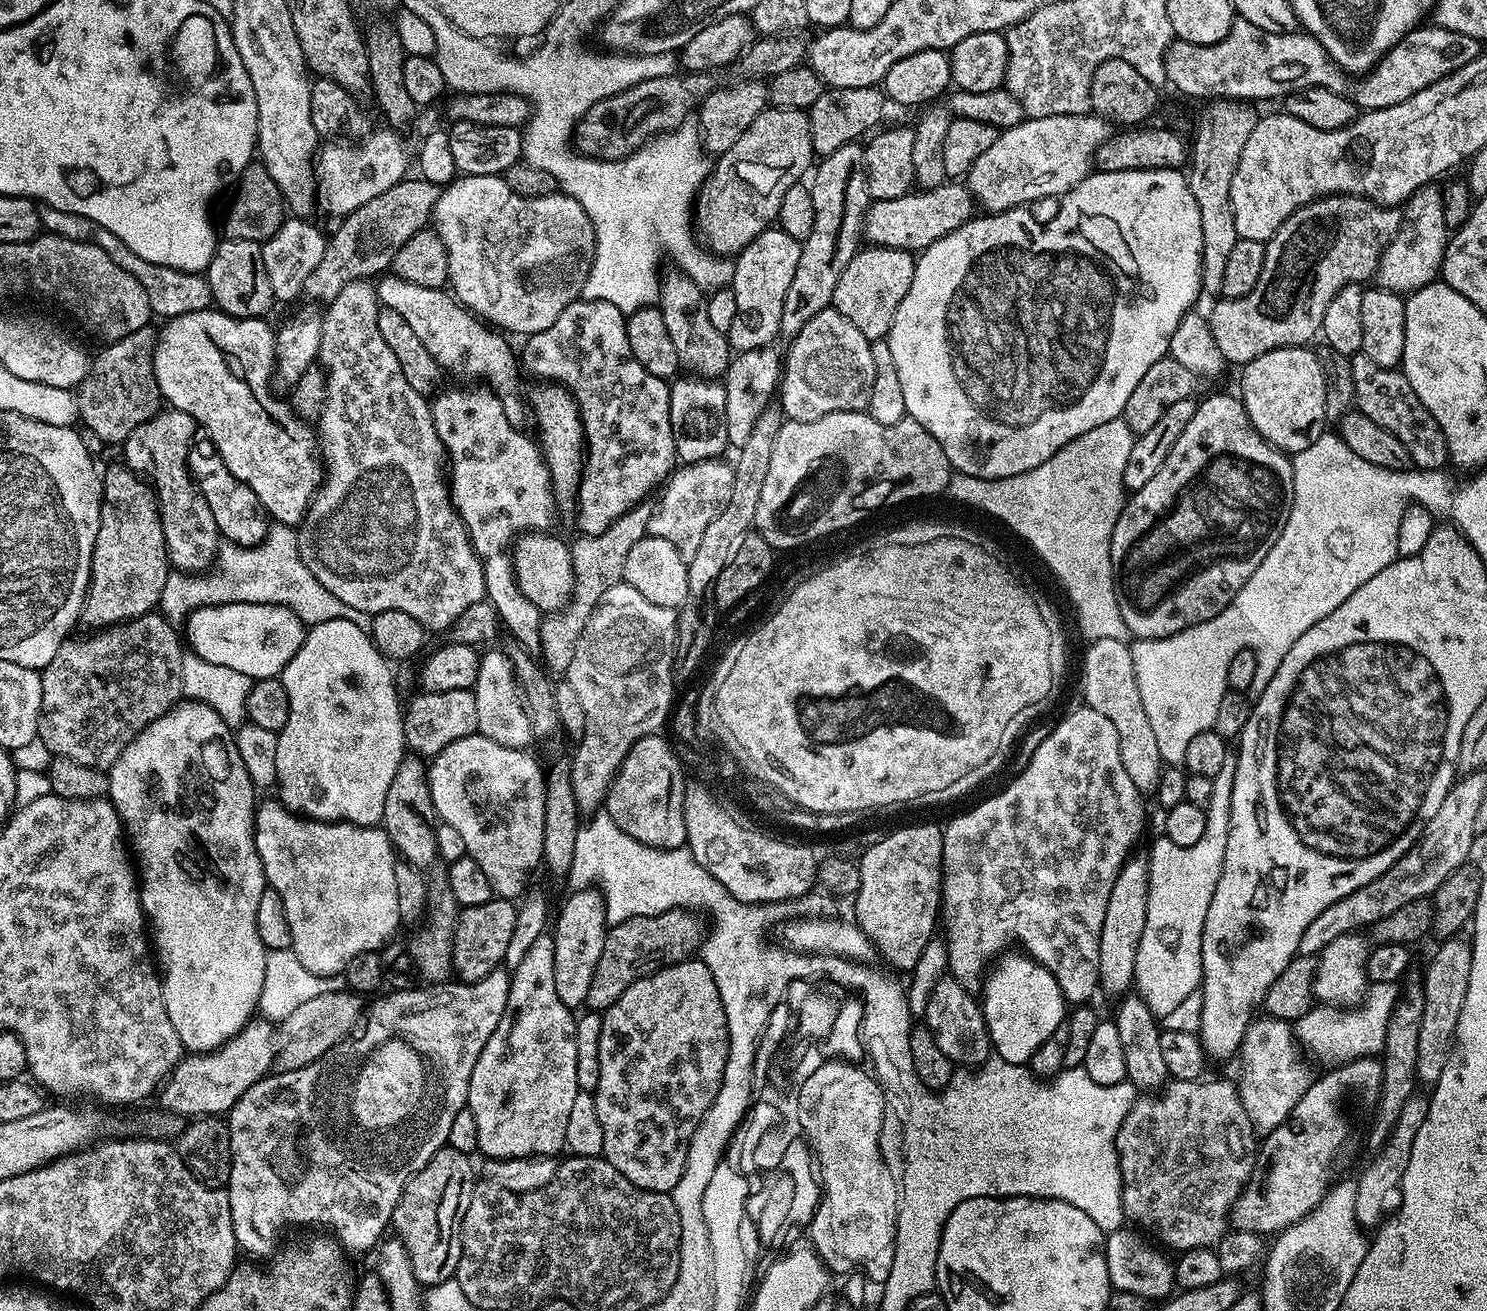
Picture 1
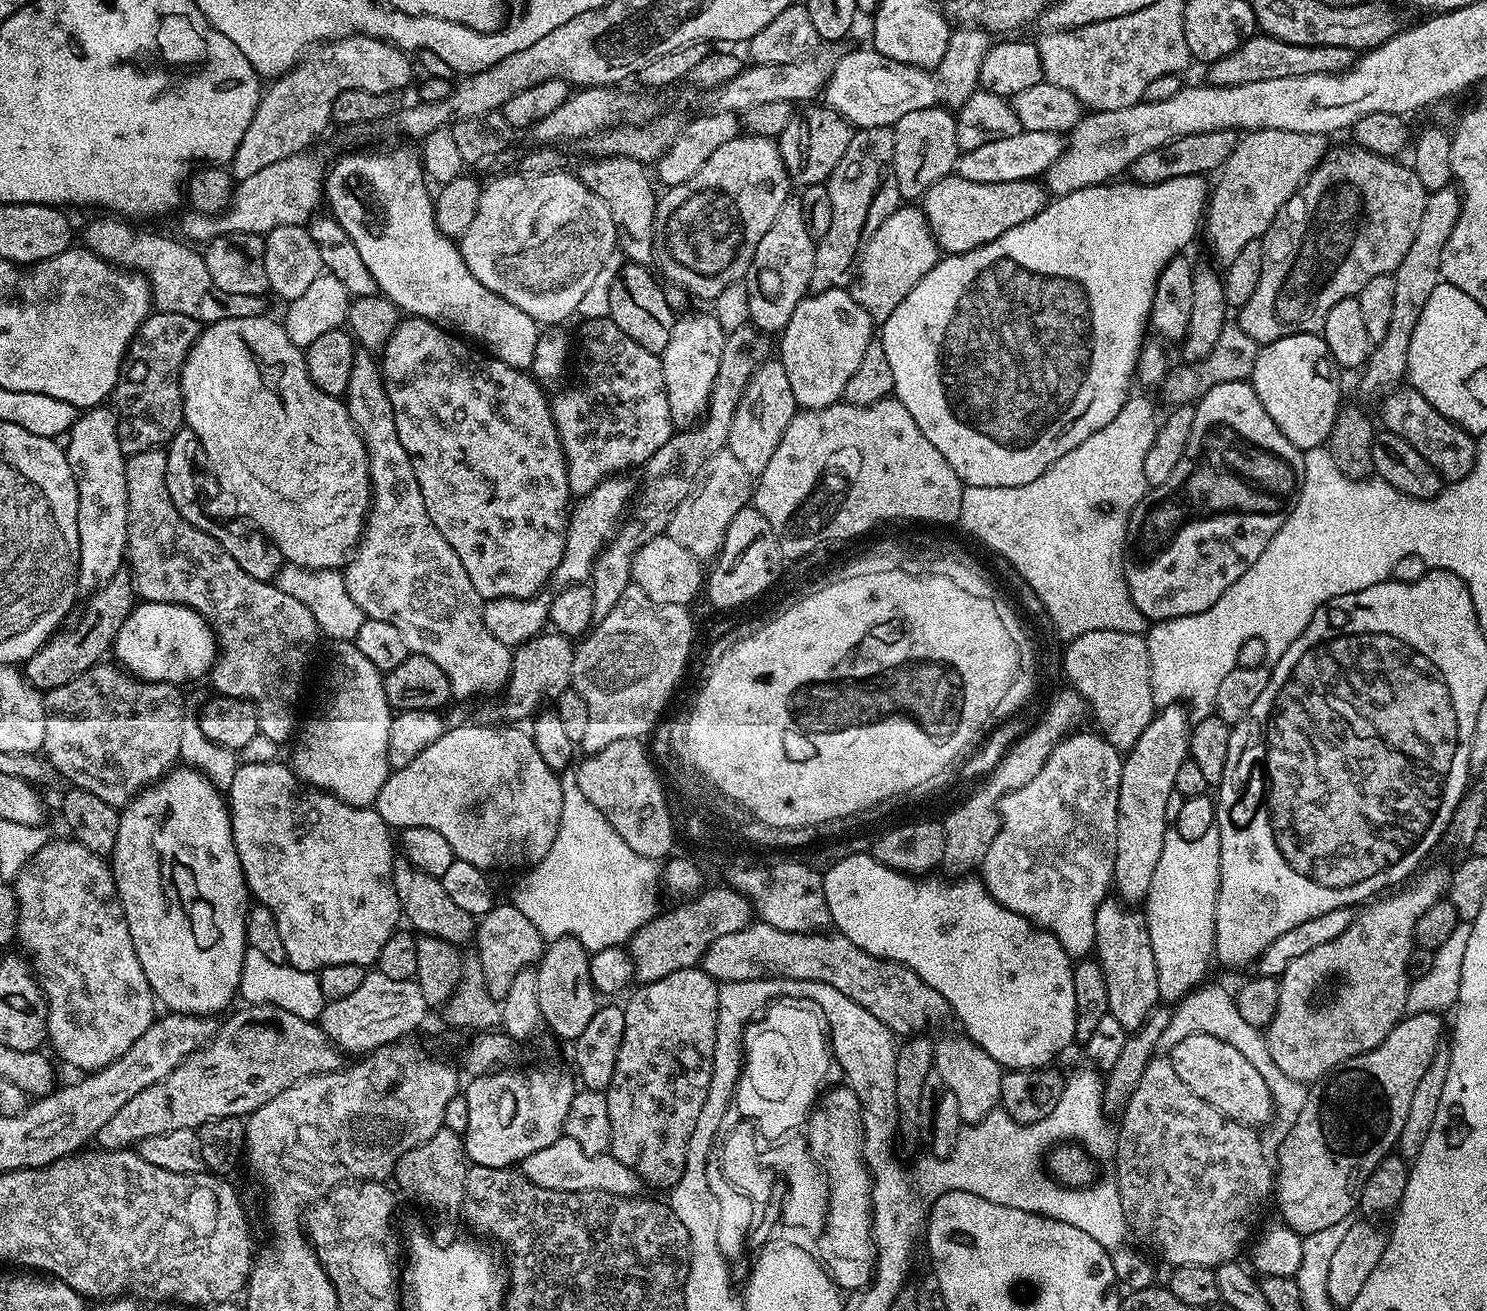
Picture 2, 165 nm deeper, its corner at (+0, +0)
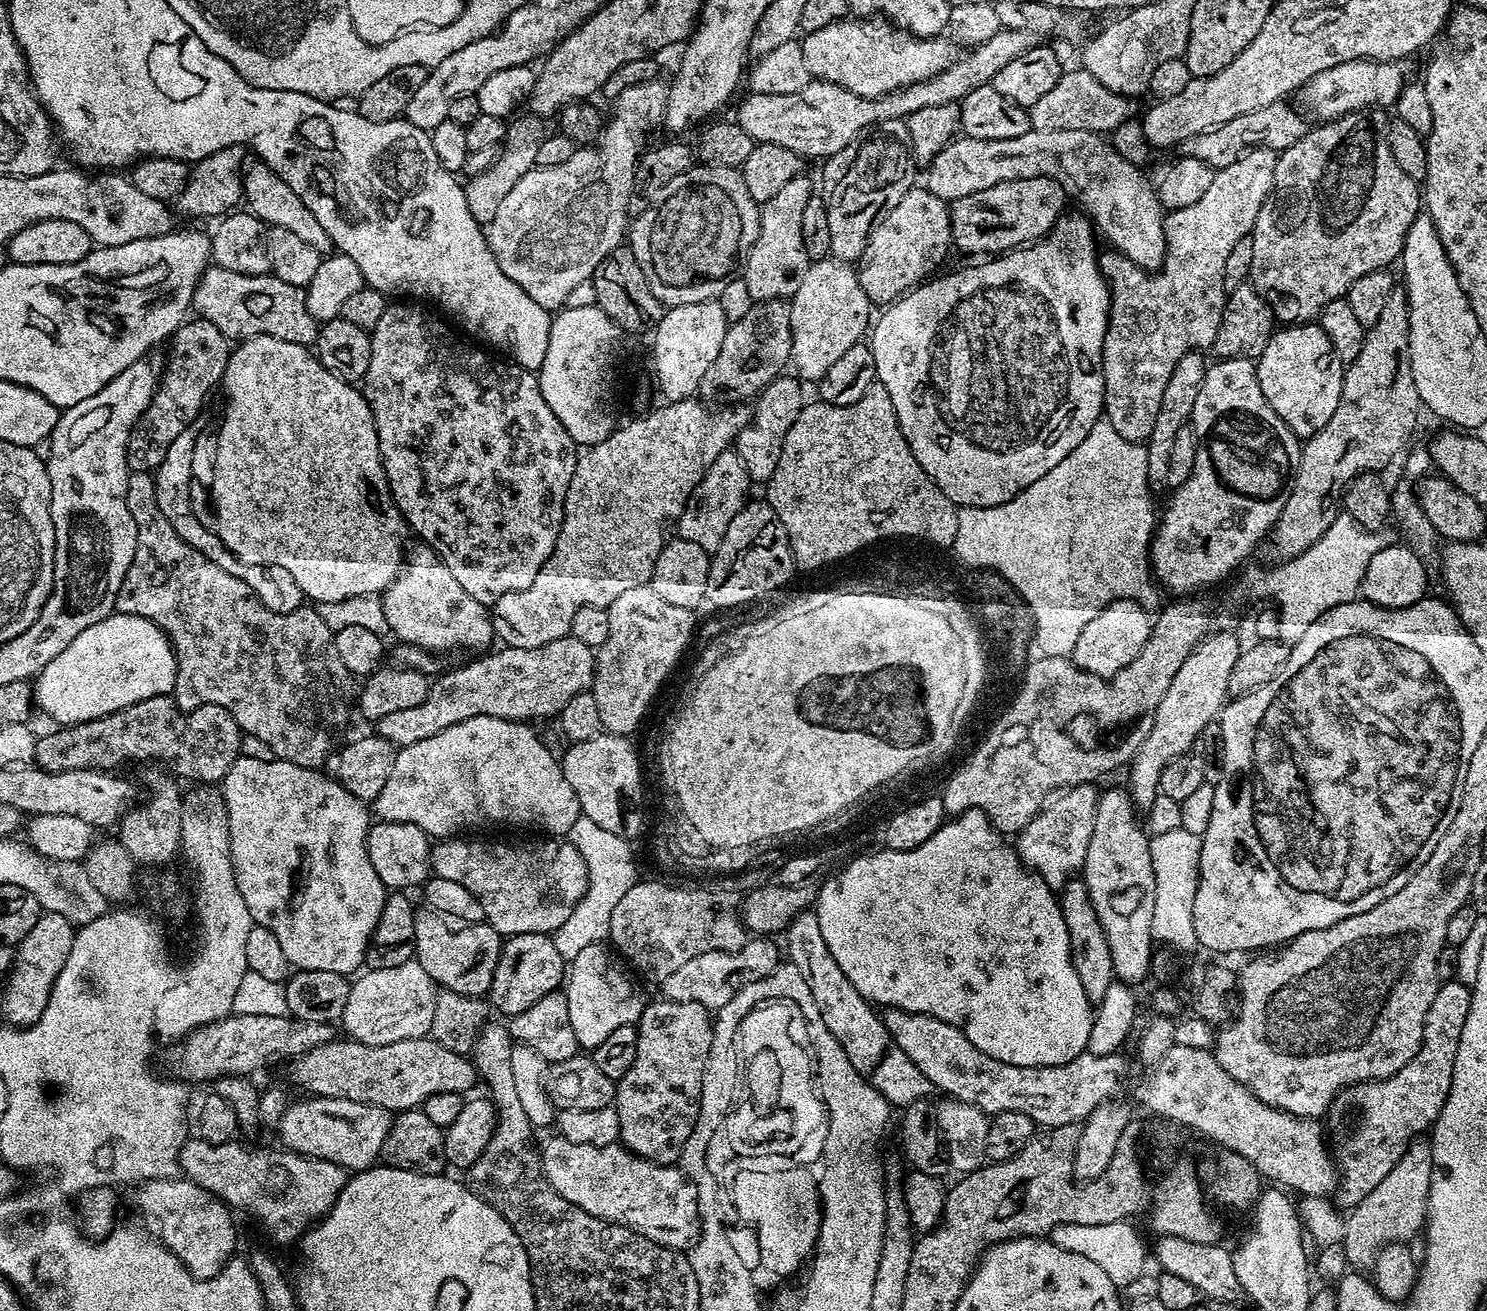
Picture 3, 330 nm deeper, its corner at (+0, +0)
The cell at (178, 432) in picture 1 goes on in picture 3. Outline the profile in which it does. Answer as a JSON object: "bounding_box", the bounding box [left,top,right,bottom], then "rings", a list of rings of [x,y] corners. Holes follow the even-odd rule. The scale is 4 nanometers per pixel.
{"bounding_box":[115,472,358,769],"rings":[[[150,472],[128,473],[126,506],[130,506],[130,518],[134,518],[134,526],[138,530],[138,542],[134,550],[134,562],[130,562],[130,570],[126,570],[126,578],[116,595],[115,611],[122,614],[145,616],[150,622],[157,624],[172,641],[172,649],[176,651],[176,686],[170,695],[180,708],[181,713],[207,704],[222,706],[222,710],[230,710],[234,722],[238,722],[241,733],[266,742],[266,746],[270,746],[275,759],[285,760],[294,766],[302,766],[303,768],[323,769],[325,767],[323,764],[327,760],[329,763],[330,757],[337,747],[336,735],[347,726],[348,715],[352,710],[354,712],[354,697],[358,692],[357,681],[352,672],[346,670],[346,665],[342,663],[342,658],[338,655],[338,646],[334,646],[332,628],[326,626],[326,622],[322,622],[319,611],[312,606],[302,606],[290,614],[274,614],[274,610],[266,610],[266,606],[262,606],[260,599],[252,593],[250,586],[246,586],[246,582],[242,582],[242,578],[234,578],[234,574],[222,570],[222,566],[216,565],[215,562],[210,562],[210,558],[206,558],[206,554],[198,554],[198,550],[194,550],[194,546],[182,542],[182,538],[178,538],[174,526],[170,526],[170,522],[166,522],[166,514],[162,514],[162,510],[158,510],[158,498],[154,498],[155,481],[155,475]]]}

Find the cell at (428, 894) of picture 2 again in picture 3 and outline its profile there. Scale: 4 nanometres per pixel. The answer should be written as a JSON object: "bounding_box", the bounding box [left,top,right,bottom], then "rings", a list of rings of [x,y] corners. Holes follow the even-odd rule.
{"bounding_box":[412,906,501,997],"rings":[[[427,906],[416,908],[412,939],[412,944],[416,947],[414,958],[420,963],[422,970],[430,974],[432,983],[441,989],[466,996],[487,997],[490,982],[494,982],[494,966],[498,966],[501,943],[500,932],[494,930],[487,922],[466,930],[464,921],[450,914],[442,914]]]}

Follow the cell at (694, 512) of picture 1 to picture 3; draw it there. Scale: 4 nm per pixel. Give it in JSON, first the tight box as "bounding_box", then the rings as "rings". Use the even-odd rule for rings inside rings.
{"bounding_box":[674,450,750,554],"rings":[[[735,450],[718,454],[718,458],[714,458],[714,462],[706,470],[700,485],[693,490],[688,505],[675,521],[674,528],[680,531],[677,532],[679,539],[694,542],[709,554],[716,552],[718,546],[722,546],[722,538],[726,538],[730,522],[734,522],[734,514],[738,514],[738,510],[742,510],[749,499],[748,488],[750,489],[750,481],[740,455]]]}

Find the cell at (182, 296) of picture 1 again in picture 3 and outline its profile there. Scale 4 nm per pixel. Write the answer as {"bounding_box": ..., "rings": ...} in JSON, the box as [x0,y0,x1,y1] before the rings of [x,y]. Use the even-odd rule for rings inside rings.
{"bounding_box":[191,266,320,346],"rings":[[[209,266],[196,282],[191,311],[199,319],[214,322],[229,342],[249,340],[251,336],[269,336],[282,338],[282,342],[312,346],[320,332],[320,324],[310,310],[306,310],[304,289],[290,286],[290,282],[282,282],[282,278],[271,274],[247,276]]]}

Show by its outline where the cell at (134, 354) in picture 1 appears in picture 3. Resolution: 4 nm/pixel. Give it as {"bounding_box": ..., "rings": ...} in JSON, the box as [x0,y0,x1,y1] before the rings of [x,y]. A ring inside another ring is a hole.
{"bounding_box":[126,318,230,473],"rings":[[[199,318],[185,319],[180,329],[170,337],[171,344],[168,364],[166,360],[154,398],[138,418],[128,439],[126,462],[129,472],[155,473],[156,468],[162,466],[162,458],[166,458],[166,450],[170,450],[174,438],[178,438],[182,430],[197,423],[196,415],[203,410],[212,387],[215,384],[217,387],[224,379],[230,342],[222,334],[222,330],[214,326],[214,322]]]}

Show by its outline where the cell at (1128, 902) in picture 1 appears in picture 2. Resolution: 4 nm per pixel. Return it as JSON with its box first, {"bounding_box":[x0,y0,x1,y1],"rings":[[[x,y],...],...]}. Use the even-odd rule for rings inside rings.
{"bounding_box":[1112,704,1190,906],"rings":[[[1167,704],[1142,730],[1138,742],[1123,757],[1122,782],[1118,786],[1118,842],[1112,882],[1114,892],[1129,906],[1140,906],[1148,899],[1154,866],[1162,858],[1162,846],[1170,824],[1166,820],[1166,798],[1176,790],[1174,778],[1178,766],[1188,755],[1190,716],[1180,704]]]}

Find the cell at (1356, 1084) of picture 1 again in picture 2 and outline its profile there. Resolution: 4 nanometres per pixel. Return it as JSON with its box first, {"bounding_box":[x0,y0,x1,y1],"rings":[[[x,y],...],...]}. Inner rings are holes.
{"bounding_box":[1274,1012,1444,1237],"rings":[[[1413,1012],[1405,1015],[1404,1019],[1396,1023],[1394,1030],[1390,1030],[1390,1034],[1377,1048],[1342,1062],[1332,1072],[1327,1072],[1307,1089],[1302,1114],[1298,1114],[1294,1126],[1286,1134],[1278,1152],[1278,1166],[1274,1169],[1274,1201],[1276,1200],[1277,1206],[1280,1207],[1279,1219],[1293,1231],[1299,1233],[1301,1237],[1309,1236],[1314,1230],[1326,1230],[1326,1226],[1334,1226],[1334,1222],[1348,1220],[1351,1212],[1357,1211],[1362,1186],[1366,1186],[1366,1178],[1370,1178],[1370,1174],[1374,1174],[1376,1167],[1396,1148],[1398,1138],[1402,1134],[1402,1126],[1406,1126],[1406,1114],[1410,1114],[1410,1098],[1414,1098],[1414,1089],[1417,1088],[1418,1082],[1422,1082],[1422,1074],[1426,1074],[1426,1070],[1430,1070],[1437,1052],[1441,1051],[1440,1035],[1444,1032],[1444,1024],[1440,1019],[1442,1016],[1438,1012]]]}

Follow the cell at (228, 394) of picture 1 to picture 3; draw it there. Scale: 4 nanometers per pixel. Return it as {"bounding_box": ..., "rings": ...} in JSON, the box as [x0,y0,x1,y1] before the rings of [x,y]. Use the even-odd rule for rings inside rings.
{"bounding_box":[212,336,406,605],"rings":[[[251,336],[249,340],[241,340],[229,351],[228,361],[226,362],[226,370],[224,371],[224,379],[222,381],[222,389],[224,388],[224,417],[220,420],[220,433],[216,436],[216,465],[212,468],[212,496],[216,499],[216,520],[220,523],[218,534],[222,538],[222,542],[232,552],[236,553],[238,558],[242,558],[246,562],[254,562],[255,564],[273,564],[274,566],[283,566],[286,570],[290,570],[294,582],[298,582],[298,586],[304,591],[305,597],[309,601],[315,602],[317,605],[326,602],[342,602],[346,598],[358,598],[359,596],[375,596],[383,593],[385,588],[390,586],[390,582],[394,582],[394,578],[399,574],[402,565],[406,560],[406,548],[404,552],[404,532],[406,533],[406,525],[403,516],[400,515],[398,506],[392,497],[392,491],[388,485],[386,478],[386,470],[382,466],[382,454],[378,446],[378,430],[374,422],[374,414],[370,410],[370,406],[366,402],[363,391],[356,384],[348,384],[342,378],[334,378],[334,374],[330,374],[330,370],[326,370],[326,366],[322,366],[322,362],[316,357],[315,351],[311,347],[295,344],[294,342],[282,342],[282,338],[270,338],[269,336]]]}

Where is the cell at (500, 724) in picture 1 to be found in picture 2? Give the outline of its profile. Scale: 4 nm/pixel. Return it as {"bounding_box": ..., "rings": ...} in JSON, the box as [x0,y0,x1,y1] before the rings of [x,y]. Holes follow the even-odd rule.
{"bounding_box":[342,350,513,700],"rings":[[[367,350],[357,351],[354,366],[350,366],[346,403],[350,418],[360,431],[364,449],[368,451],[368,473],[372,479],[372,502],[368,518],[364,521],[364,534],[342,568],[346,594],[354,598],[354,603],[363,610],[367,619],[398,626],[409,653],[430,658],[440,666],[442,674],[449,679],[451,695],[456,700],[499,693],[512,673],[513,649],[498,642],[498,638],[486,630],[486,622],[482,618],[484,600],[478,590],[474,590],[474,582],[470,582],[470,574],[466,574],[458,554],[454,554],[454,546],[442,538],[438,526],[434,526],[434,522],[430,522],[430,514],[426,514],[426,502],[422,502],[422,490],[418,490],[412,460],[402,442],[398,442],[394,410],[380,376],[377,357]]]}

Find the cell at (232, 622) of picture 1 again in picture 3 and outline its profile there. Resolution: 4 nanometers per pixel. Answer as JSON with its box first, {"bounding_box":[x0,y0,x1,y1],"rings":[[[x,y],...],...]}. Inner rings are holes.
{"bounding_box":[34,611,176,726],"rings":[[[113,611],[112,615],[102,618],[102,622],[94,622],[94,626],[86,626],[50,666],[46,666],[34,680],[34,700],[55,723],[60,726],[84,724],[88,720],[97,720],[109,716],[111,712],[122,710],[126,706],[134,706],[134,702],[142,702],[146,698],[166,696],[176,686],[176,651],[172,649],[172,641],[164,631],[145,616],[122,614]]]}

